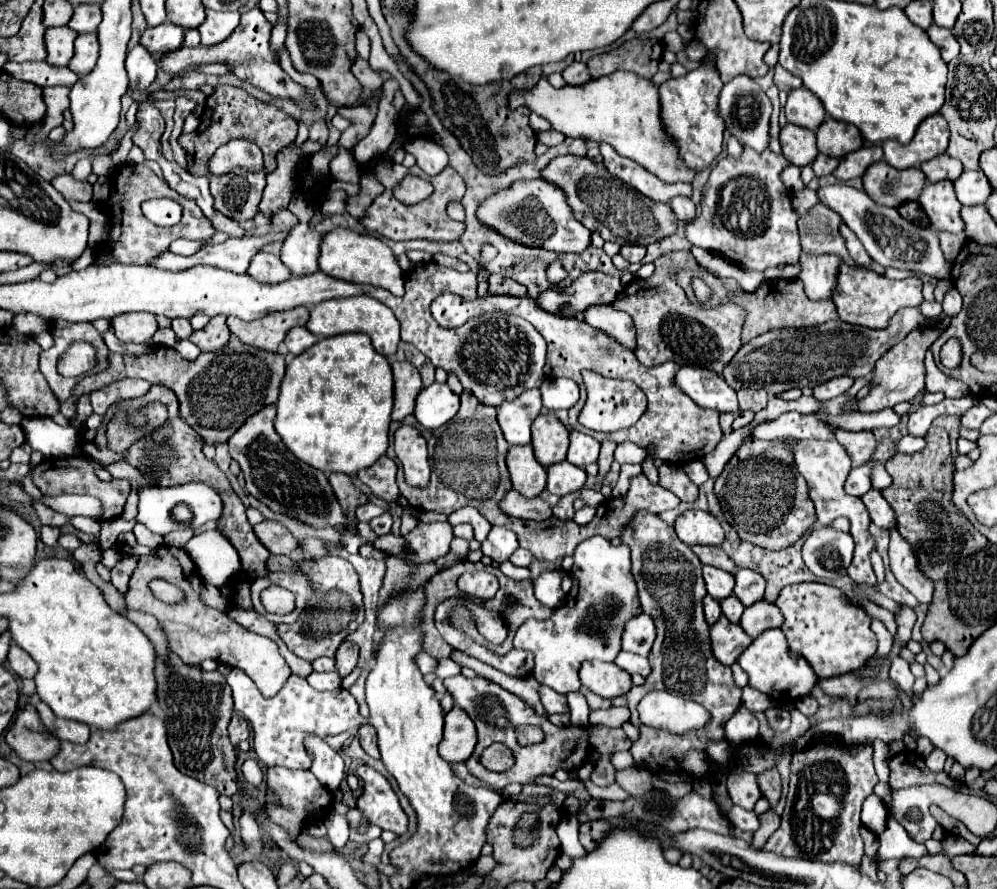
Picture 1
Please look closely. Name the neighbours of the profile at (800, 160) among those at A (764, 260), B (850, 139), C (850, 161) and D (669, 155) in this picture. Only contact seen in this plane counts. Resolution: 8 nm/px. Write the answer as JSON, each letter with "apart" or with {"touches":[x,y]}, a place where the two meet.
{"A":{"touches":[785,157]},"B":{"touches":[816,142]},"C":"apart","D":"apart"}

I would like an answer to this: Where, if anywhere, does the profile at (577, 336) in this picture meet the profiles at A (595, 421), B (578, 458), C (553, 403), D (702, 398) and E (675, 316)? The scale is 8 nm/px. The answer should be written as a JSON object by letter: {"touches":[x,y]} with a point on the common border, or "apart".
{"A":{"touches":[617,379]},"B":{"touches":[587,434]},"C":{"touches":[577,384]},"D":{"touches":[690,397]},"E":{"touches":[656,365]}}

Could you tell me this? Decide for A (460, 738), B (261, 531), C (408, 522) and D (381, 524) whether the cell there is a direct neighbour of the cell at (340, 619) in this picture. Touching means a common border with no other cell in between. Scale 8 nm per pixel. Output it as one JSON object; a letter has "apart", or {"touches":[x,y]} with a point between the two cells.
{"A":"apart","B":{"touches":[282,554]},"C":"apart","D":"apart"}

